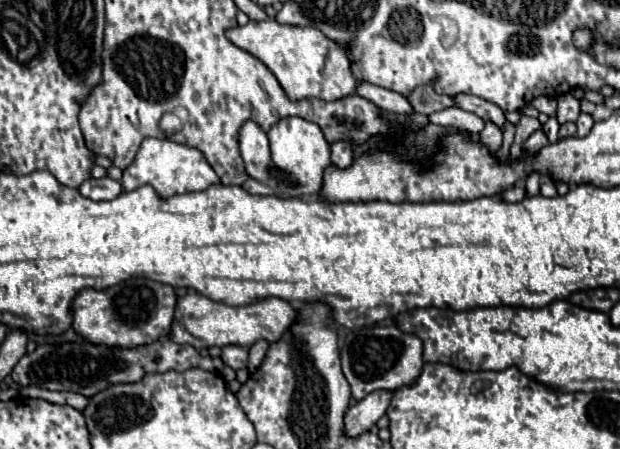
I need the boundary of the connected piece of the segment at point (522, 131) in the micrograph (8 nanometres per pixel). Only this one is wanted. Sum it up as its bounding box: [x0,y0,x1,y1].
[510,111,540,159]

